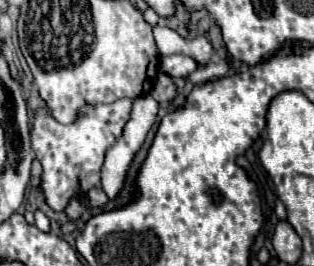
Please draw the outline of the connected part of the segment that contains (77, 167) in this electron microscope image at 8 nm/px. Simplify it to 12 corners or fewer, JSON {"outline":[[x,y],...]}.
{"outline":[[129,99],[95,105],[73,125],[39,109],[33,151],[41,193],[63,211],[99,187],[105,151]]}

